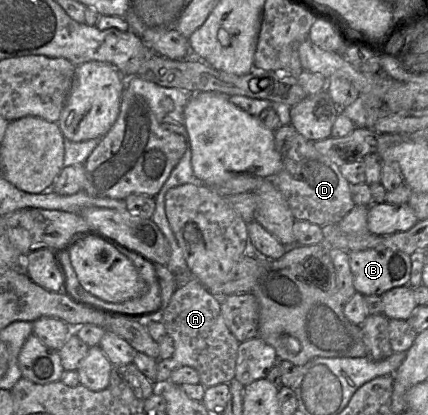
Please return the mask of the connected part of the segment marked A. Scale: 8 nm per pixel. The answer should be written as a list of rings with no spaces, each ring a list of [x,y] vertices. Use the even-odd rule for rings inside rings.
[[[191,280],[183,286],[177,287],[159,319],[165,327],[166,334],[173,340],[175,350],[170,358],[158,360],[155,382],[169,380],[172,371],[181,366],[194,368],[204,387],[212,387],[220,383],[228,384],[235,378],[237,351],[240,343],[225,324],[220,308],[220,298],[215,298],[201,283]]]

